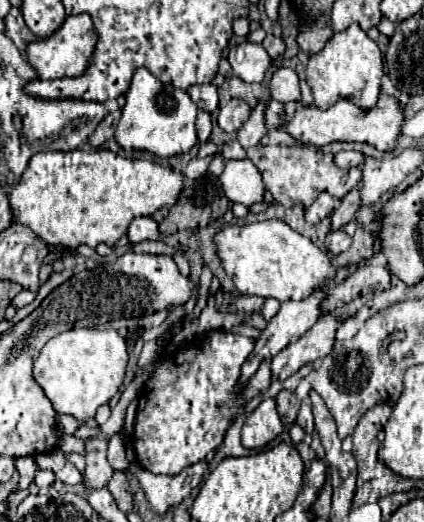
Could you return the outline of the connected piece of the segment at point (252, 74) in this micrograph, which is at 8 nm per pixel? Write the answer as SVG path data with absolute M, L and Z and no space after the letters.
M246 40L230 50L228 62L232 64L234 74L244 82L262 82L272 60L268 52L262 48L262 44Z

